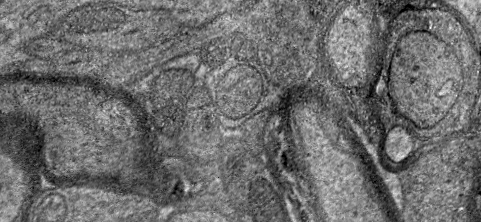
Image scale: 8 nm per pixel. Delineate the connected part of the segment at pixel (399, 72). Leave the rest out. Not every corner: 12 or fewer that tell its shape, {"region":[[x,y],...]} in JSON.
{"region":[[428,32],[402,37],[390,65],[396,111],[417,127],[456,103],[463,73]]}

